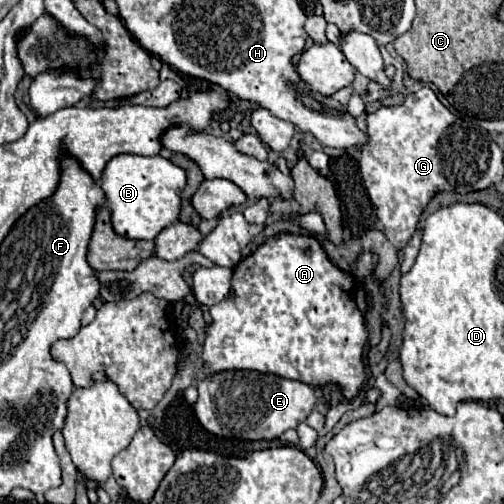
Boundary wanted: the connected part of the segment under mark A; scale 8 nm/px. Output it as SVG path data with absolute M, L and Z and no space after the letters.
M281 233L267 239L253 255L243 259L231 281L231 297L211 307L213 323L207 329L203 343L203 375L225 369L253 369L261 373L275 373L285 379L297 379L315 387L337 383L345 399L353 399L367 379L363 363L363 347L369 339L365 325L367 295L353 275L335 267L319 241L305 235Z

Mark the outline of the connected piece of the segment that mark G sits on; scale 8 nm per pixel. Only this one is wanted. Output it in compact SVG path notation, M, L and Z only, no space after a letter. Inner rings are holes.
M423 87L417 93L407 95L405 101L397 107L381 107L369 113L367 133L371 141L361 151L361 177L369 193L369 199L375 205L377 219L383 223L383 233L397 249L405 249L405 245L417 229L417 221L423 209L437 193L481 191L491 185L497 185L503 179L503 153L499 145L491 139L489 131L469 121L463 123L447 107L441 105L437 95L429 87Z

